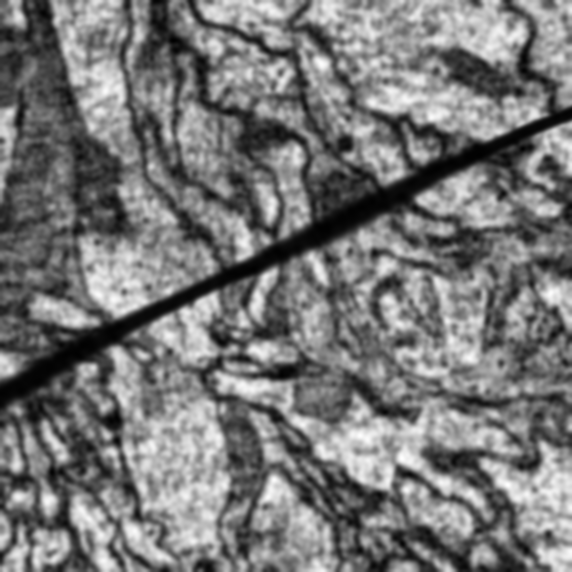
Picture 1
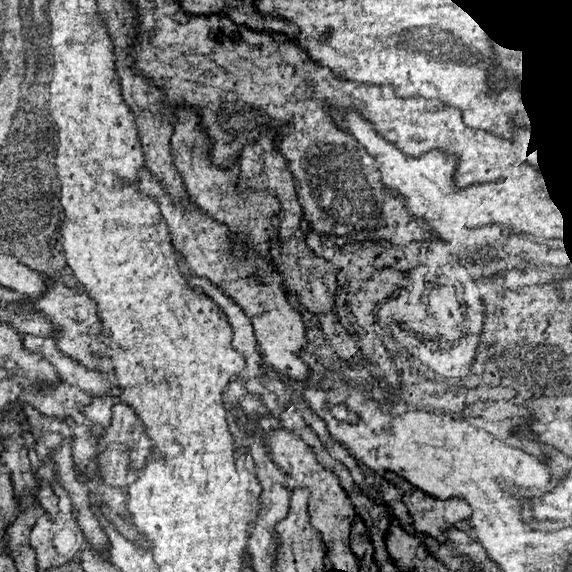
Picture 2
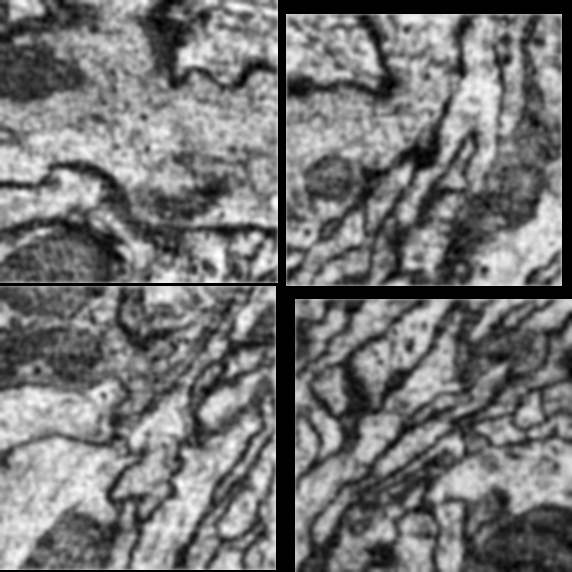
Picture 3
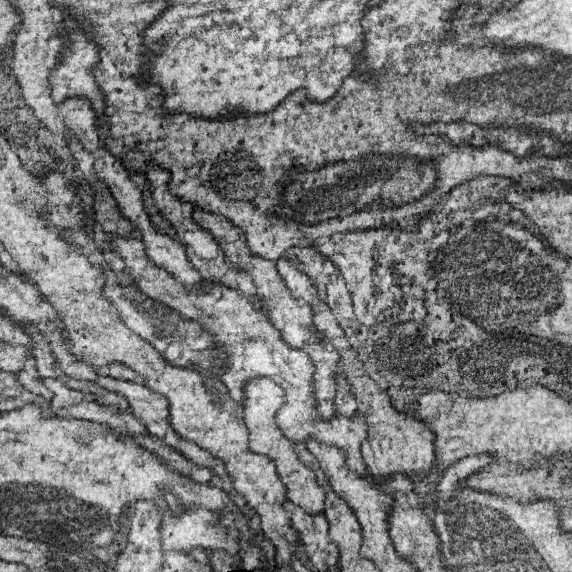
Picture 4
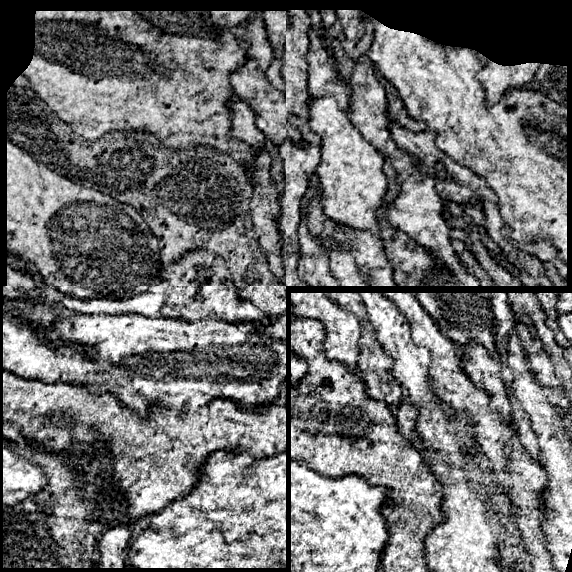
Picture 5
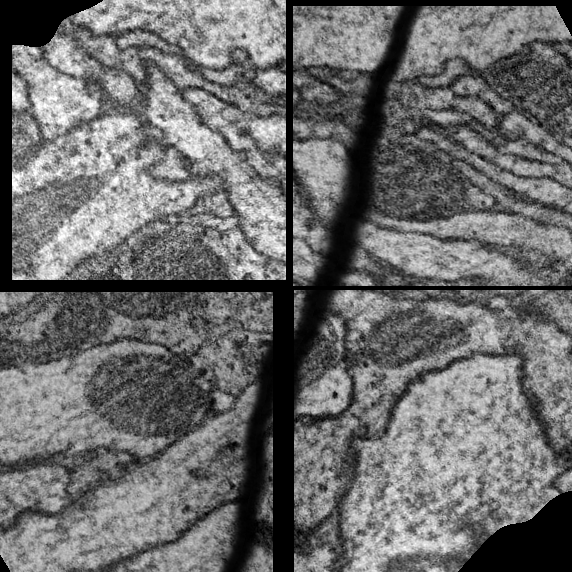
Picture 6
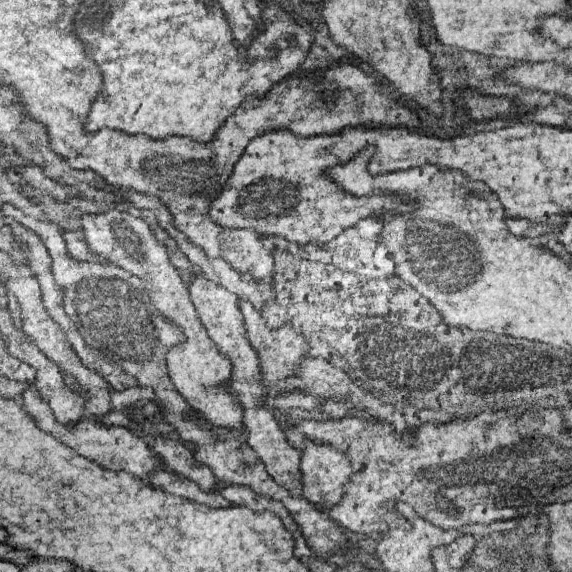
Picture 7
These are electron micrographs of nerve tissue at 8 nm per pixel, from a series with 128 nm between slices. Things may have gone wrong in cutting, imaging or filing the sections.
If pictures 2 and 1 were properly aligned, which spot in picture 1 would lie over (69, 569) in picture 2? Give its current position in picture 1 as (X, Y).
(63, 558)

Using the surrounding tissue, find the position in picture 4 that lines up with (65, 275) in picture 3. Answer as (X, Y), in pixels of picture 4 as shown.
(505, 287)

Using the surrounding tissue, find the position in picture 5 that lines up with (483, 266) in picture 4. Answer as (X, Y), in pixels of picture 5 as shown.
(97, 260)

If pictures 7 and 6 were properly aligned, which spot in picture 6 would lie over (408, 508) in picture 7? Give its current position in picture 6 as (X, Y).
(100, 138)

